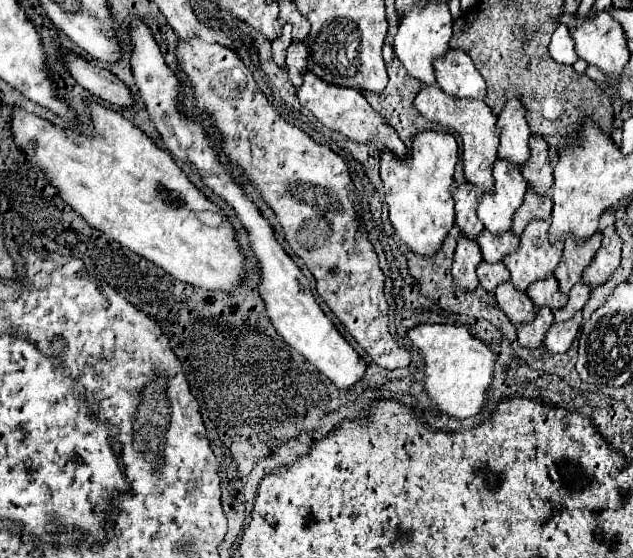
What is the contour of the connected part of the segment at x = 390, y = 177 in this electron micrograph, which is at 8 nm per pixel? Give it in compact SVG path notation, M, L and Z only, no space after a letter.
M423 131L413 137L413 151L405 159L389 153L381 155L381 179L385 185L385 201L389 205L391 225L397 237L415 255L435 257L455 225L451 189L457 153L459 147L451 133Z

